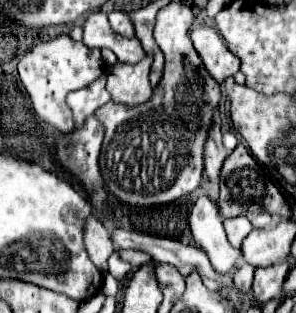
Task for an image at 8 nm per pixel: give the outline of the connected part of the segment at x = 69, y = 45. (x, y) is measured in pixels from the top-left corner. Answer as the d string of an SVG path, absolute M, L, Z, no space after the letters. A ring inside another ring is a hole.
M57 35L55 39L43 41L35 45L31 51L27 51L21 57L17 69L19 69L19 79L29 93L37 117L51 123L61 133L69 133L75 129L75 125L65 97L67 93L83 89L95 79L99 79L103 75L103 59L99 49L85 47L81 41L73 41L69 35Z

